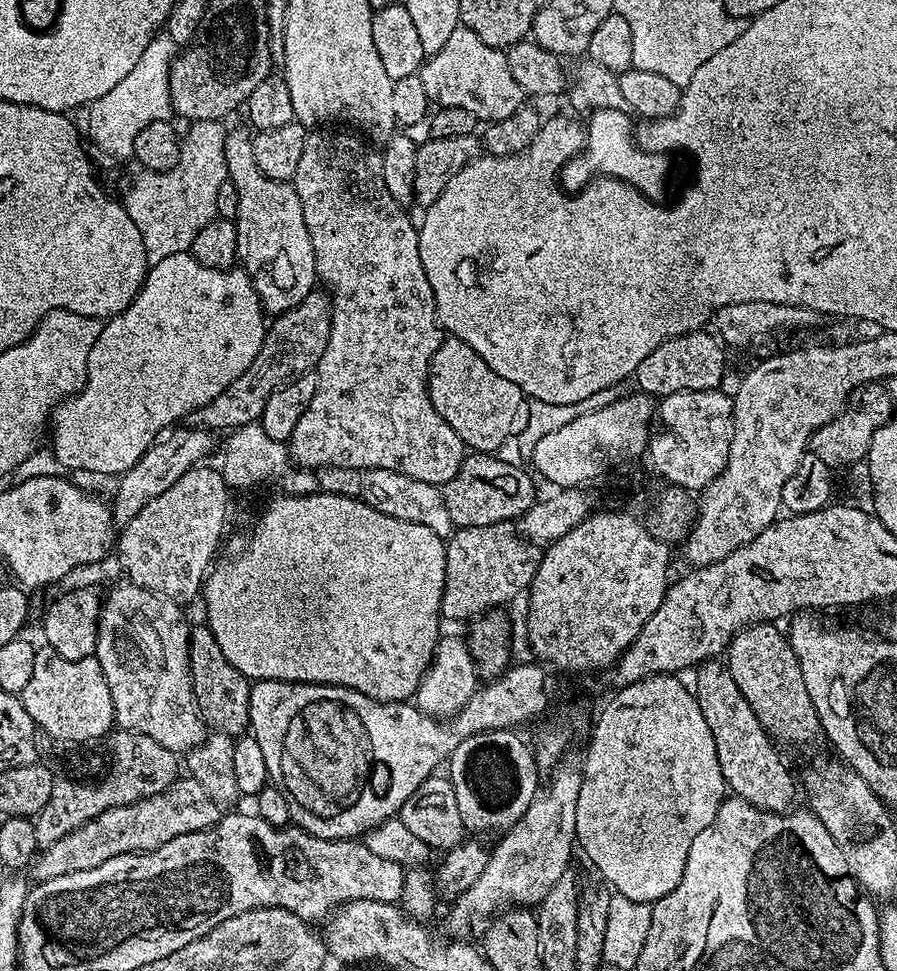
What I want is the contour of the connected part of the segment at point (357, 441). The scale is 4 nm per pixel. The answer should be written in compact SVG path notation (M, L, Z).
M312 130L308 132L306 146L302 146L302 158L298 168L294 170L291 185L298 194L298 202L302 202L302 214L306 218L306 230L310 230L310 246L314 246L314 262L316 275L321 285L330 289L330 307L332 321L330 322L330 338L326 342L326 350L322 350L322 358L314 369L318 378L318 386L314 390L314 398L310 398L310 406L298 426L294 426L294 434L290 441L290 456L299 467L309 470L319 470L330 466L350 466L367 470L370 468L385 468L398 470L398 474L410 474L410 478L418 478L422 482L430 482L443 486L454 478L458 466L462 466L466 449L462 438L446 426L442 414L434 410L428 393L428 363L434 358L442 339L442 328L436 318L436 303L434 290L430 290L430 282L426 278L426 270L422 270L422 258L418 254L420 234L417 225L407 216L405 205L399 204L386 190L386 178L382 178L382 158L367 139L353 134L348 130Z

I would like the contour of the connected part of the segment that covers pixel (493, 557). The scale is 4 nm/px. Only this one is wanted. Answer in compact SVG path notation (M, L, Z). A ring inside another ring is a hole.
M511 523L456 528L447 537L444 549L446 578L440 614L445 621L471 621L485 612L508 606L504 604L510 603L515 596L523 597L532 587L538 552Z

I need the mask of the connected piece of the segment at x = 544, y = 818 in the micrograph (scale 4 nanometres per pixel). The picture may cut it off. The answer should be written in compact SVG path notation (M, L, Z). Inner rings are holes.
M560 766L551 773L552 781L545 783L543 787L539 789L534 798L534 802L530 802L530 806L526 810L526 814L522 814L522 818L518 818L518 822L513 828L508 829L507 832L503 833L499 837L500 840L494 844L494 851L489 855L488 861L486 862L486 870L482 870L482 878L478 878L478 882L474 882L474 886L470 886L470 890L466 890L462 895L458 897L456 901L451 905L452 913L448 916L448 928L452 931L451 935L456 938L464 938L476 928L476 924L483 925L489 918L495 917L497 913L501 911L505 906L536 906L542 898L546 898L546 894L550 894L550 889L553 888L554 882L558 882L558 878L562 878L569 871L568 863L572 860L572 848L574 852L574 845L576 844L576 811L578 810L578 790L580 789L580 778L581 773L576 772L572 768L564 768Z

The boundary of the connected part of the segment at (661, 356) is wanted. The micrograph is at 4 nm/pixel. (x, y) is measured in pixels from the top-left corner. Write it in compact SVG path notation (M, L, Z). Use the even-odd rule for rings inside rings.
M687 332L650 350L650 354L646 354L646 358L642 358L642 362L638 362L636 367L634 381L636 380L637 386L640 387L637 389L653 398L663 398L682 391L719 389L724 380L725 349L721 341L709 332Z

